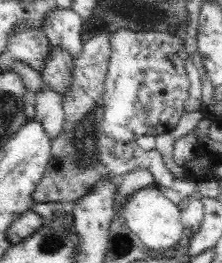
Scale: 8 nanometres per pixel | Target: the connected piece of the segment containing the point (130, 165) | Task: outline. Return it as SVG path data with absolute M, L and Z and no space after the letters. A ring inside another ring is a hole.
M110 32L88 39L83 44L80 56L73 62L73 86L67 92L63 101L65 120L60 136L51 144L50 160L45 168L42 180L34 189L32 198L38 202L64 202L71 204L82 198L90 186L104 178L104 176L120 176L136 169L150 171L154 177L154 184L160 188L172 188L179 192L184 202L192 198L198 191L197 182L188 178L174 179L162 155L156 150L144 150L136 141L119 142L110 140L102 135L102 110L104 108L103 94L107 68L112 54Z

